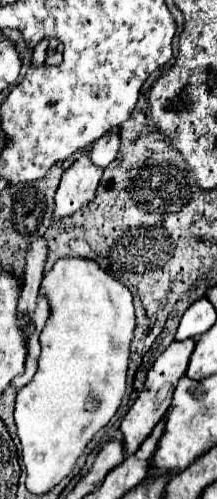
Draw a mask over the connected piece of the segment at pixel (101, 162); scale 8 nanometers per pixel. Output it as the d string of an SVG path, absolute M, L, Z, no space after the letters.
M112 134L112 136L102 136L98 142L94 142L92 150L90 150L90 160L94 166L98 168L106 168L114 158L116 158L116 152L118 152L118 134Z

